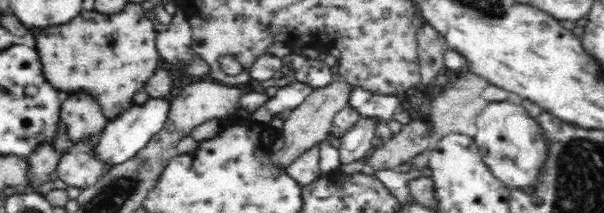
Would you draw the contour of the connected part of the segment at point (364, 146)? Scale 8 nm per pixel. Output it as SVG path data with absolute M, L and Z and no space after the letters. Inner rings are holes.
M360 118L360 120L340 138L339 159L341 164L352 164L366 156L373 148L376 118Z

